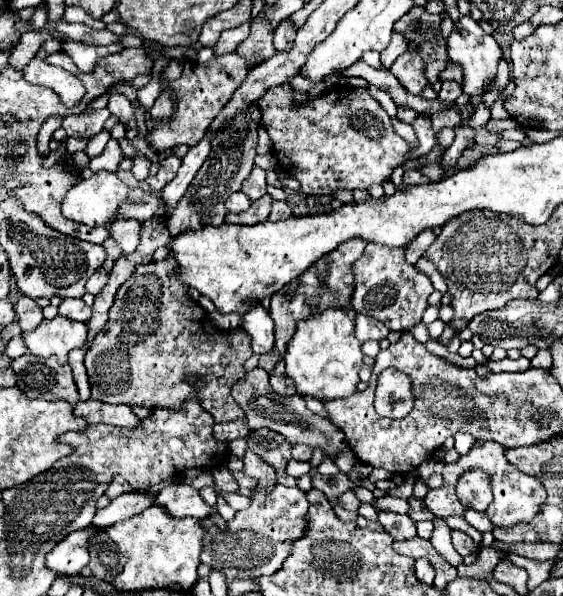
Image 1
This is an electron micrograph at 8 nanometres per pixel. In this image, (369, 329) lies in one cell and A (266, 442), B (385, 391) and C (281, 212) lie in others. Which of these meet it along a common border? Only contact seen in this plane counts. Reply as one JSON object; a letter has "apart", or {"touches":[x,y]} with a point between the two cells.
{"A":"apart","B":"apart","C":"apart"}

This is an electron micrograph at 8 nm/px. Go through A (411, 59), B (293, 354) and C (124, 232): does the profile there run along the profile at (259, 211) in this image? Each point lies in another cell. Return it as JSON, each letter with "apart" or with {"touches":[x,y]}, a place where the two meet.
{"A":"apart","B":"apart","C":"apart"}

